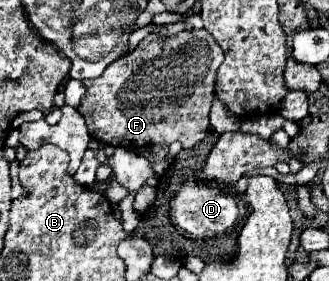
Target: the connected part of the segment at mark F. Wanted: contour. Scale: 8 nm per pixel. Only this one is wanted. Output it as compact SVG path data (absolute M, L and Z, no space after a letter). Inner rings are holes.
M206 29L182 31L176 37L148 35L140 45L106 67L106 71L96 79L84 79L86 95L78 105L78 111L86 119L88 131L94 139L112 145L140 151L150 145L170 145L180 141L184 149L196 147L206 139L210 129L210 105L214 99L216 71L222 65L222 49Z

